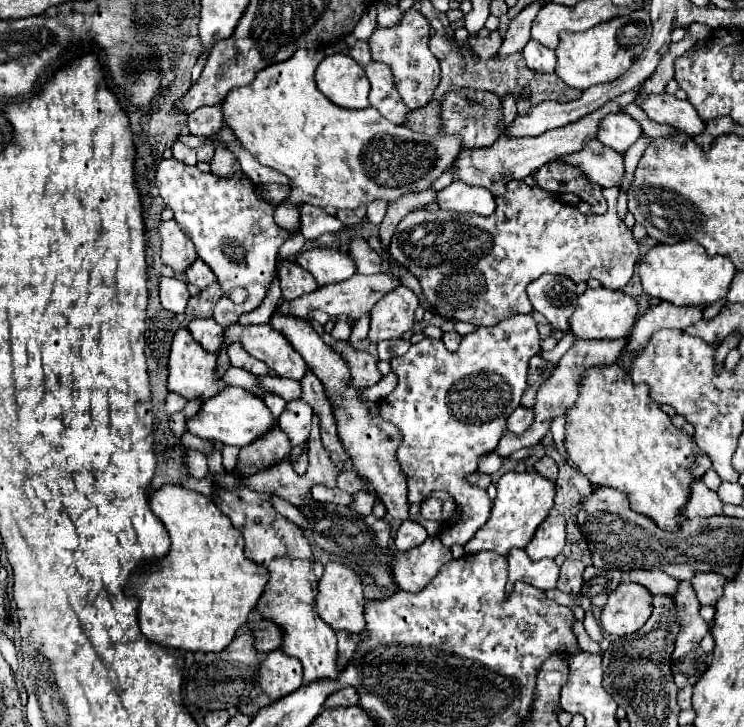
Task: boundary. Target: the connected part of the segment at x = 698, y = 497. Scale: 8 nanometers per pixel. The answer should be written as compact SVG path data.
M702 481L694 483L690 503L684 509L684 517L696 519L696 517L714 517L714 515L722 515L722 501Z

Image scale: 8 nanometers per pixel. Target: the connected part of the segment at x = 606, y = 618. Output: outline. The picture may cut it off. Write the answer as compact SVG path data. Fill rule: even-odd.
M624 581L608 597L602 609L600 625L608 635L630 635L638 631L652 613L652 595L646 587Z

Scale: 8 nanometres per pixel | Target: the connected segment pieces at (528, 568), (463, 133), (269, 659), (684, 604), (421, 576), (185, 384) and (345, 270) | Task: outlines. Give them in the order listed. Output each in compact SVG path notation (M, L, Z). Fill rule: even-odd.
M514 549L508 555L510 563L510 577L506 585L507 593L512 591L514 581L524 581L528 585L534 585L542 591L556 589L558 581L558 565L554 559L542 559L542 561L532 561L524 549Z
M472 87L446 91L440 99L440 113L442 113L440 115L442 133L458 135L462 139L462 149L490 147L494 141L498 141L504 135L502 103L500 97L490 91L478 91Z
M282 649L268 653L260 665L260 687L272 701L294 693L302 683L300 661L286 655Z
M682 581L678 587L678 599L674 599L676 603L676 617L678 617L678 635L676 635L676 643L674 643L674 653L670 659L670 667L672 667L672 677L676 681L676 687L682 689L686 685L696 685L698 679L702 677L702 673L708 669L708 657L700 647L702 637L708 633L708 623L700 617L700 603L694 595L694 589L688 581Z
M428 537L422 545L406 553L396 553L394 579L402 591L420 593L450 561L452 551L438 537Z
M186 327L178 329L172 341L170 359L168 359L168 389L182 395L186 401L200 401L206 403L206 399L218 395L222 389L226 389L226 383L222 379L222 373L216 371L218 365L218 353L204 351L190 335Z
M318 247L306 253L300 253L296 261L300 267L310 271L322 285L346 281L350 279L350 275L358 273L356 261L352 259L350 253L342 253L330 247Z

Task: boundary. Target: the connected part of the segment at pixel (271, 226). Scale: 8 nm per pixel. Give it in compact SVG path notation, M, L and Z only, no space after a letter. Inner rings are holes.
M172 157L162 159L156 165L154 179L160 197L164 199L166 207L172 209L176 223L196 245L198 257L210 265L218 277L224 295L216 303L212 317L222 327L236 323L242 313L256 309L266 297L266 291L274 279L278 249L292 237L292 233L296 233L296 229L288 231L274 221L274 211L278 205L264 199L258 185L254 185L244 173L218 177L214 173L200 171L198 167L184 165ZM236 287L244 287L248 291L248 299L242 305L236 305L226 297L226 293Z

